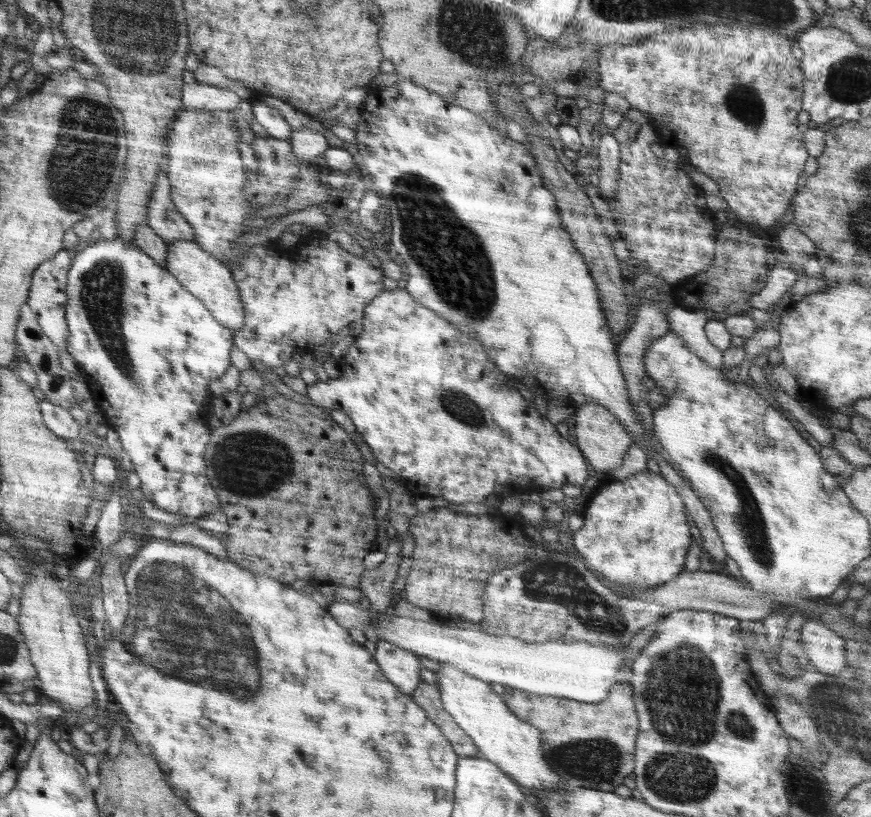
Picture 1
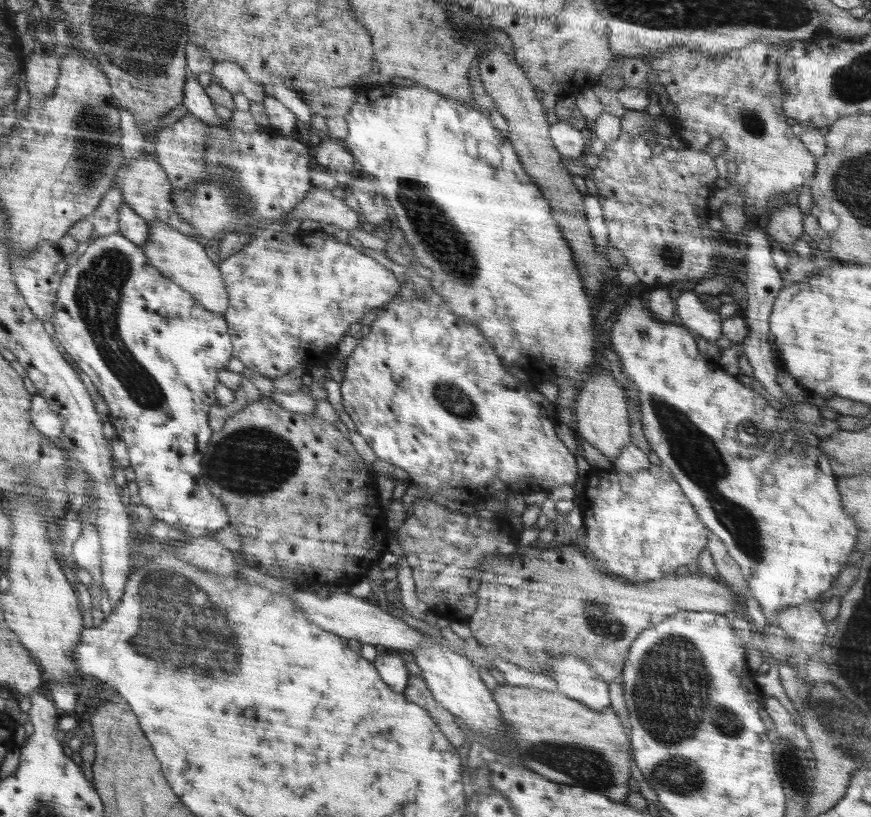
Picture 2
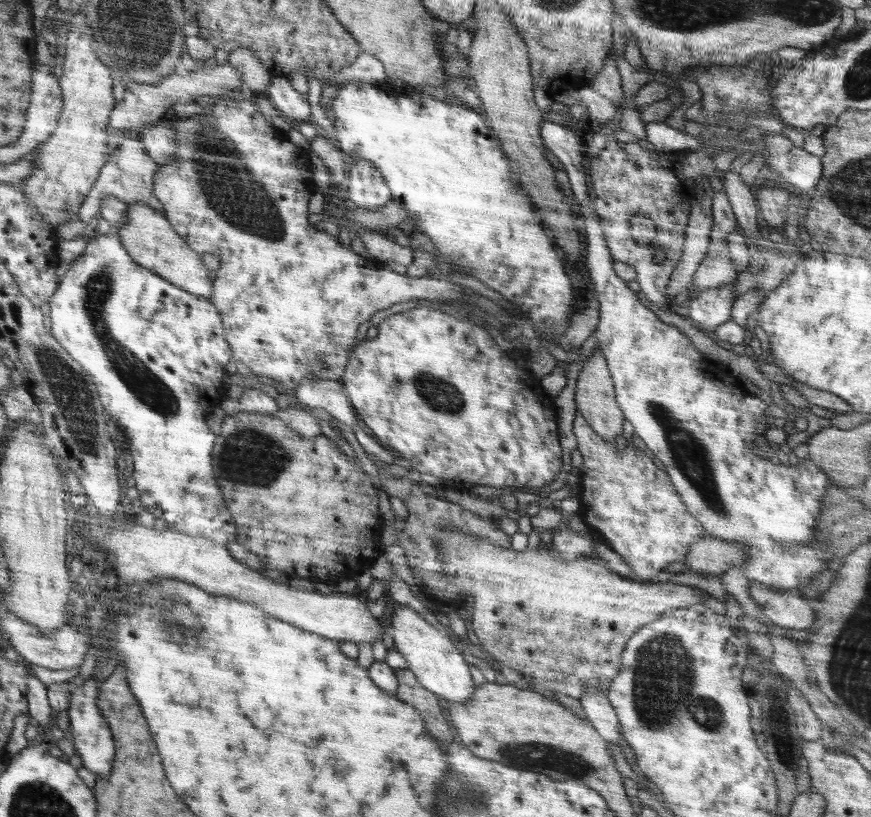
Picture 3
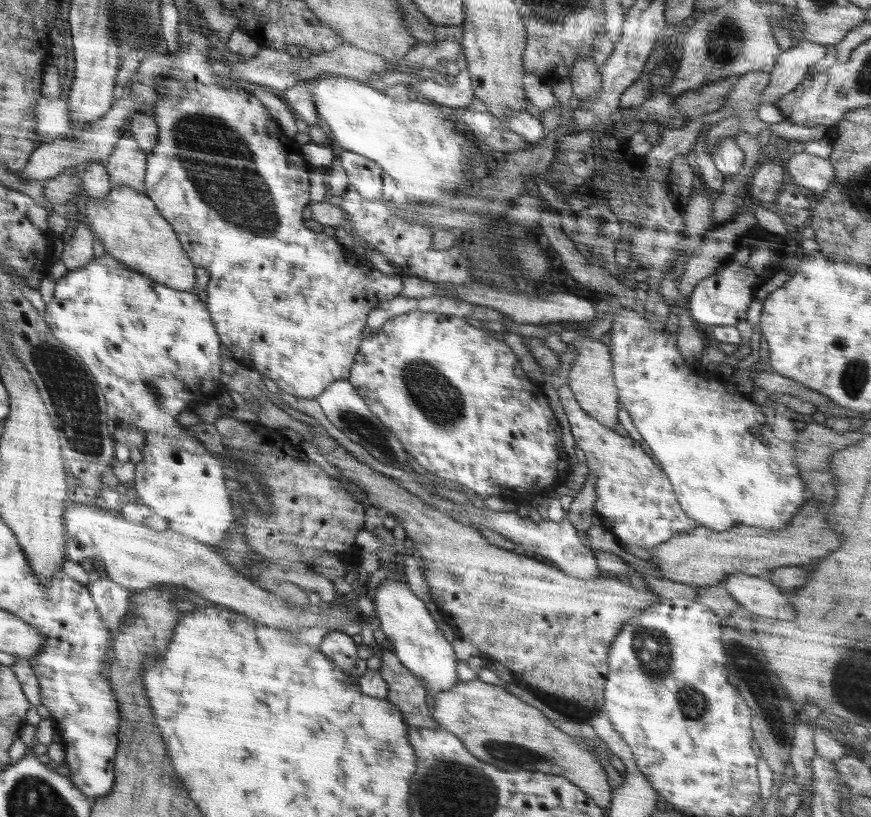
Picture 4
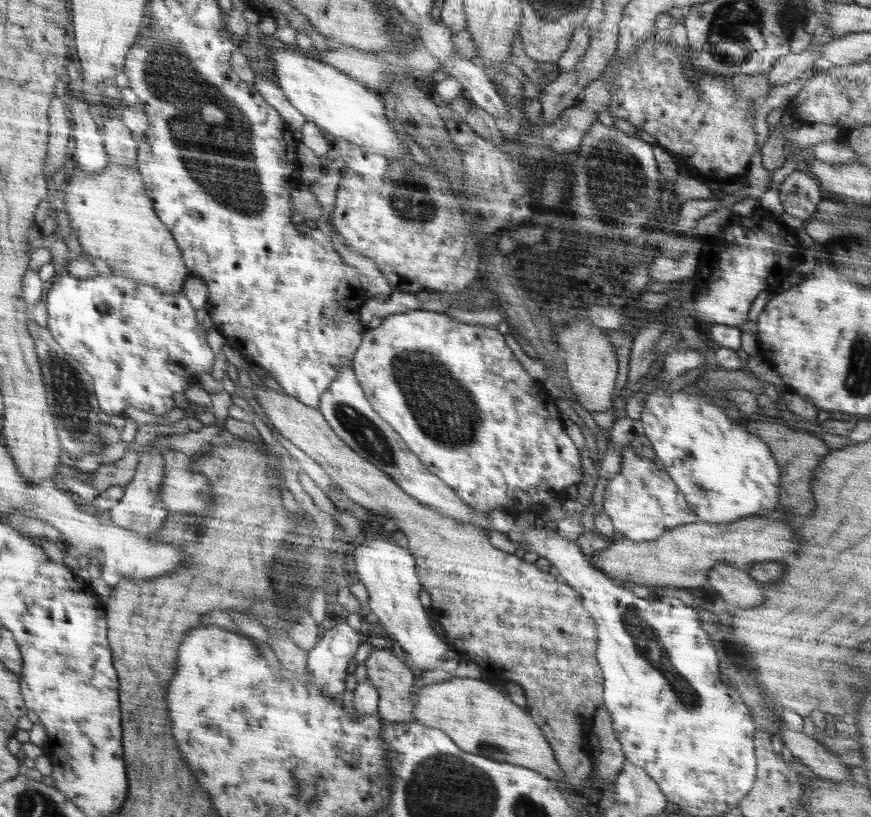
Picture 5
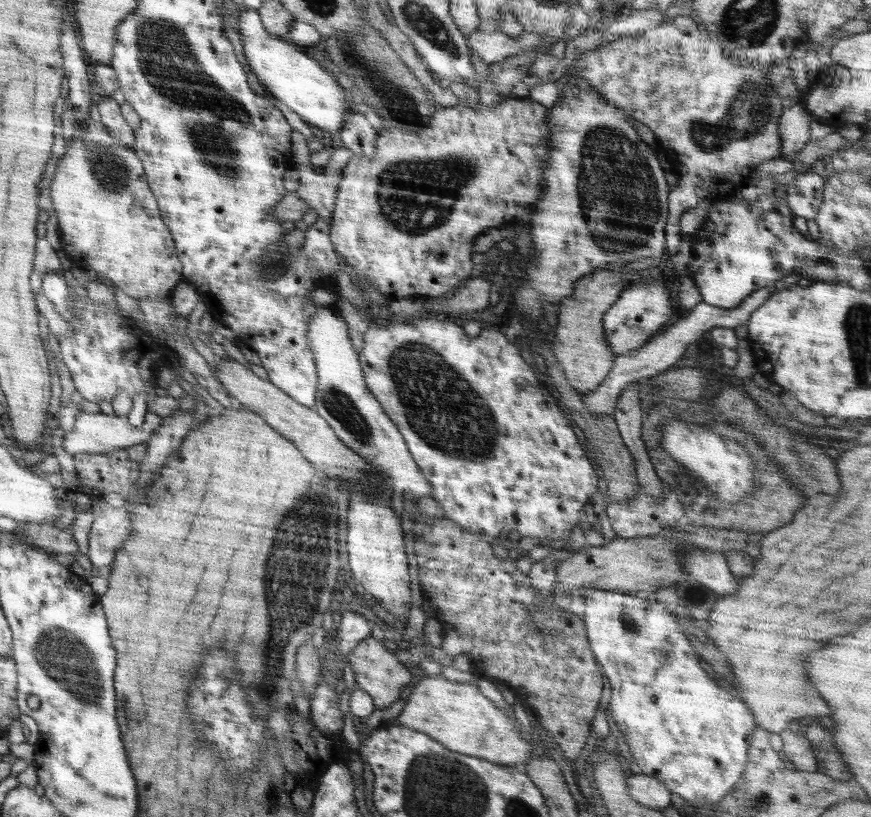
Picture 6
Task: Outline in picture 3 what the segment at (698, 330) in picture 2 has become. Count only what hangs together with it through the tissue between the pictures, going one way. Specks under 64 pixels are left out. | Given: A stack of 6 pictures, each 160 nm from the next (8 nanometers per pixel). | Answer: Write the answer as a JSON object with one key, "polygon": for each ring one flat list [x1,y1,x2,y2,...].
{"polygon":[[724,284,718,288,710,288,700,292,695,300,690,301,688,316,694,324,713,331,731,319,732,304,736,301,734,284]]}

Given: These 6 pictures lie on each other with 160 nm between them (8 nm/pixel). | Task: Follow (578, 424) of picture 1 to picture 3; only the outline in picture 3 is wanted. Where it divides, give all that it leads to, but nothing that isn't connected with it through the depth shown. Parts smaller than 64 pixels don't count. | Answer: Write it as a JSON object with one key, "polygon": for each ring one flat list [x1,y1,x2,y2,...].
{"polygon":[[599,350,594,352,590,360,584,362,576,381,575,402,577,410,591,426,596,436,612,442,614,438,623,434,622,426,624,426,625,416,615,399,613,380,607,360]]}

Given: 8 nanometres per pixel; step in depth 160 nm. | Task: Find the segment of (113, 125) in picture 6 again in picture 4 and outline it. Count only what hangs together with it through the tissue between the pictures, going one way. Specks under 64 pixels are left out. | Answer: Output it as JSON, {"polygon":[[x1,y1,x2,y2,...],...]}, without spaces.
{"polygon":[[126,131,124,135,120,135,112,153,104,161,111,186,126,186,126,188,132,188,136,192,145,193,146,158,147,153,138,147,132,134]]}

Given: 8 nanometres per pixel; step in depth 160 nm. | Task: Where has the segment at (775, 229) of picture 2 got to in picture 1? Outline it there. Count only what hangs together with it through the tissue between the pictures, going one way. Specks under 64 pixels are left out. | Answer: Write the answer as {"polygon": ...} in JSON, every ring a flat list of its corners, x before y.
{"polygon":[[788,224,784,230,779,232,778,241,784,252,788,252,793,267,798,269,808,260,809,256,815,255,817,248,815,239,797,230,795,224]]}

